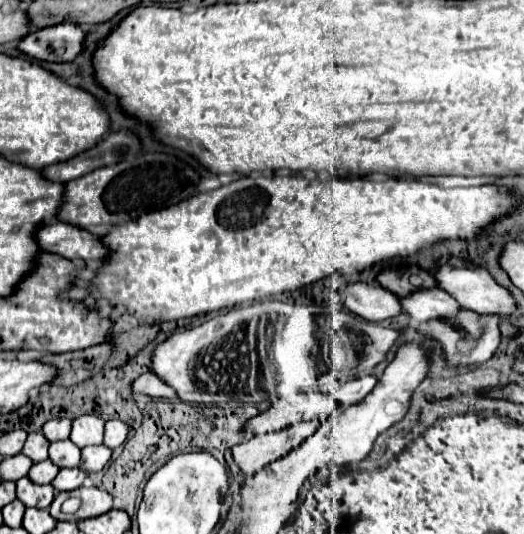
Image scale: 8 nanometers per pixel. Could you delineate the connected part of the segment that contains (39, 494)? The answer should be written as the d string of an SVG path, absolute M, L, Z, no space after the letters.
M28 477L16 481L16 495L26 507L36 507L36 509L46 509L50 507L54 499L54 487L52 485L36 485L28 481Z

